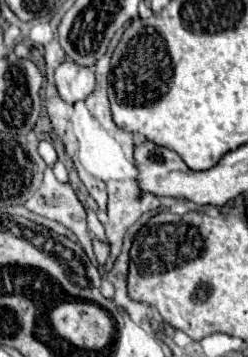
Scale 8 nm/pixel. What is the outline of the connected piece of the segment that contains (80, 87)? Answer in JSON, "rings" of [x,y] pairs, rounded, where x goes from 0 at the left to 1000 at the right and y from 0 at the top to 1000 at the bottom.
{"rings":[[[270,165],[222,193],[222,238],[254,283],[335,283],[375,255],[383,204],[367,188],[294,182],[294,171]]]}

